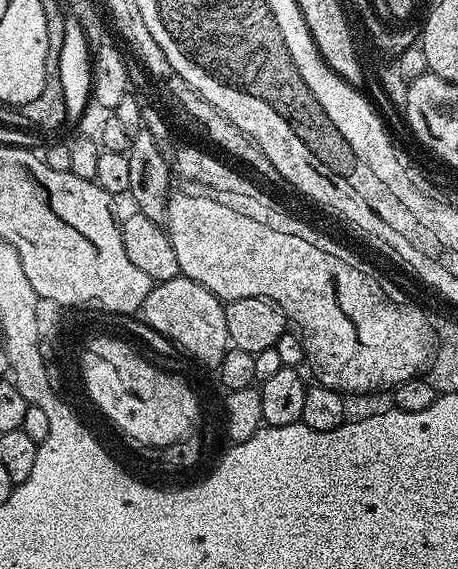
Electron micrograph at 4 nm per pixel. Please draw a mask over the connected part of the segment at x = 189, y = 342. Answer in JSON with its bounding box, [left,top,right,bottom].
[141,274,229,366]

